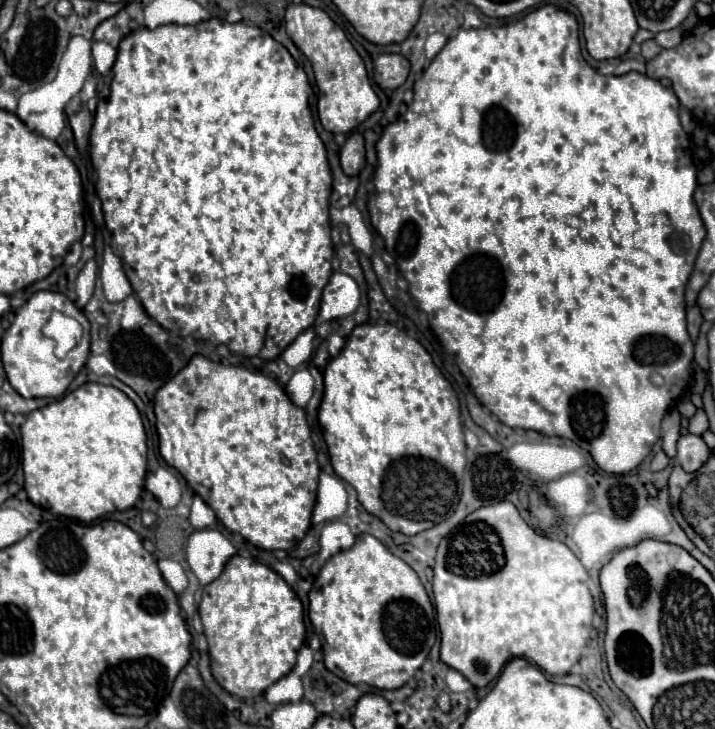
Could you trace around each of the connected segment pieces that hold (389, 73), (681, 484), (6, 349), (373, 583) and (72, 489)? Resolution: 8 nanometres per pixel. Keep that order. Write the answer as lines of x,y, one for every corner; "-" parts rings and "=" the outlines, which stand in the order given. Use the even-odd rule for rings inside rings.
380,55
374,63
373,79
382,89
398,89
410,71
410,63
402,55
=
674,465
670,481
668,481
668,489
670,489
670,499
674,503
674,517
680,523
680,511
678,511
678,499
681,498
683,489
695,477
695,473
687,473
684,469
680,469
680,465
=
52,291
34,293
26,301
26,305
16,313
14,323
6,331
1,343
2,363
6,363
4,371
6,371
8,381
14,387
14,391
18,391
22,397
60,397
60,395
64,395
70,381
84,367
84,363
90,355
90,343
84,343
84,353
68,353
64,359
56,357
56,353
54,353
56,341
42,333
42,327
48,323
52,311
68,313
70,317
80,321
80,325
84,329
90,329
84,313
66,295
52,293
-
34,337
41,337
43,343
34,343
=
358,535
350,549
330,557
320,569
308,599
308,617
322,641
326,669
352,685
366,683
378,689
402,687
422,667
436,641
436,629
432,625
434,607
418,575
372,535
=
84,383
62,399
28,413
20,433
22,469
26,479
24,489
34,505
40,505
54,515
92,523
106,513
126,511
138,501
146,477
146,433
136,405
120,389
112,385

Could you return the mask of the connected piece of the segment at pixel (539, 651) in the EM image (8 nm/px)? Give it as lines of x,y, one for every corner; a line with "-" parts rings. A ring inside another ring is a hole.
496,503
496,505
486,505
480,507
478,511
470,513
458,527
454,527
438,545
436,553
436,565
434,565
434,579
432,579
432,589
434,589
434,605
436,605
436,617
438,617
438,627
440,627
440,659
448,667
460,671
474,687
486,687
490,681
494,681
504,665
514,659
514,657
524,657
534,661
542,671
550,675
566,675
574,663
578,663
582,649
586,647
592,631
592,615
594,615
594,599
588,589
588,573
578,561
578,557
560,541
548,539
540,533
536,533
518,513
518,509
510,503

